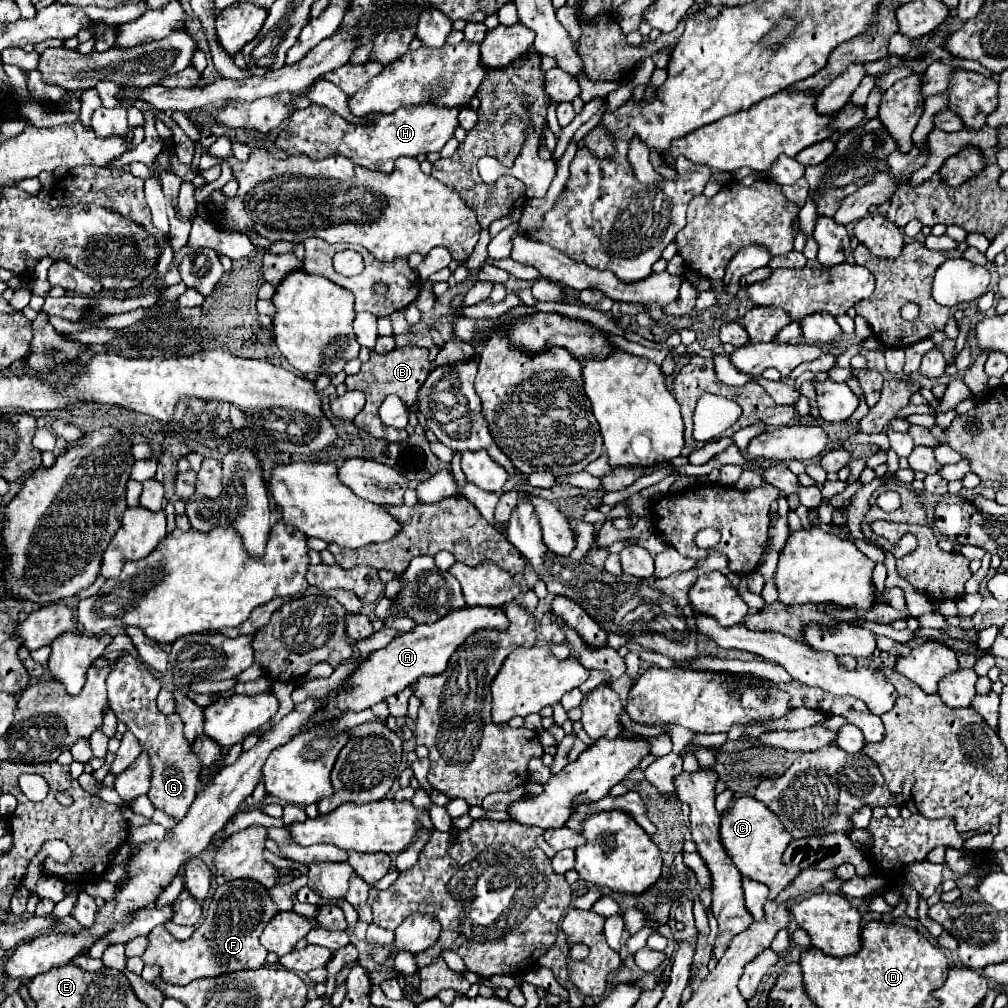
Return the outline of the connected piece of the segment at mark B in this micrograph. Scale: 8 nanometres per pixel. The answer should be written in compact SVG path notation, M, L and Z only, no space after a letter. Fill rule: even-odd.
M406 345L406 347L396 347L386 355L378 355L378 353L370 353L370 359L366 363L362 363L362 369L358 375L350 375L346 379L348 389L362 389L366 391L366 405L364 409L354 417L354 423L362 429L366 429L370 435L378 437L378 439L388 439L388 441L402 441L406 439L406 431L404 429L394 429L394 427L386 427L380 417L378 417L378 407L380 403L388 397L388 395L398 395L404 403L412 405L416 403L416 391L418 387L426 381L428 373L430 373L430 351L424 347L414 347L414 345Z

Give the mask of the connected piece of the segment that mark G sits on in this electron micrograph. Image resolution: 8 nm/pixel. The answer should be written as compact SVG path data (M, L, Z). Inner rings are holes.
M102 655L92 665L96 668L110 669L106 677L110 709L114 711L118 721L124 723L128 731L136 735L136 739L142 745L142 751L150 755L152 787L148 791L148 799L152 801L154 807L162 809L166 815L180 821L186 815L192 801L196 799L200 761L192 753L188 741L182 735L180 717L176 713L164 715L156 705L156 697L160 693L158 677L150 671L150 667L146 667L146 663L142 663L138 657L132 657L132 655L124 655L122 659L116 659L116 661L110 661Z

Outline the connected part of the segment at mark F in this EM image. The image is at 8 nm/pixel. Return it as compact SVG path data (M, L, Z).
M236 879L234 885L224 883L216 887L204 923L198 925L190 939L174 939L162 925L158 925L150 931L150 935L146 935L148 947L142 959L146 965L158 965L162 979L170 985L188 985L194 979L218 977L242 969L258 969L264 965L268 955L258 937L276 913L276 903L260 883L244 879Z

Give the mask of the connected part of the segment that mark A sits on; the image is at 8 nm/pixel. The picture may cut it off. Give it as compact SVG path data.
M462 607L458 611L450 611L450 615L440 617L432 625L416 625L410 633L402 633L396 639L392 639L386 647L374 651L368 655L368 659L362 661L362 665L350 675L348 685L352 687L350 693L338 693L330 703L312 719L312 723L322 723L326 719L338 717L344 709L352 711L362 711L372 707L374 703L400 693L404 687L412 685L418 681L422 675L440 675L446 671L450 657L454 651L478 629L496 629L496 631L506 631L508 627L506 613L500 607Z

